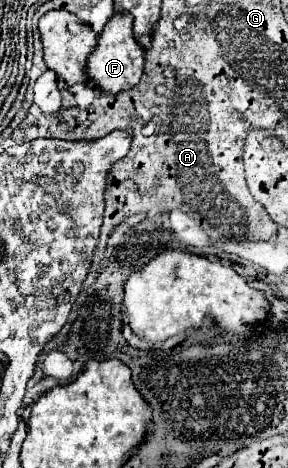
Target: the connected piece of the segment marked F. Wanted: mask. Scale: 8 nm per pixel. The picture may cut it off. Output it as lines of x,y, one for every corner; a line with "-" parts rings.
113,16
99,34
95,52
91,52
91,56
87,58
87,66
85,66
87,80
93,82
95,88
107,94
119,94
123,90
131,90
141,80
143,60
145,60
143,54
145,50
141,48
141,44
137,44
131,32
131,20
121,20
121,16

